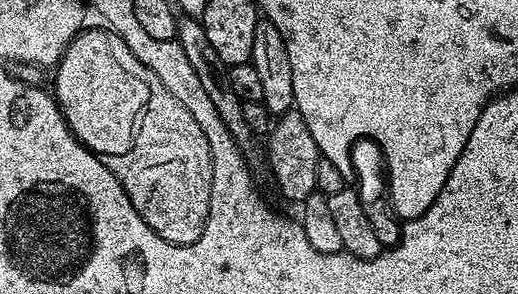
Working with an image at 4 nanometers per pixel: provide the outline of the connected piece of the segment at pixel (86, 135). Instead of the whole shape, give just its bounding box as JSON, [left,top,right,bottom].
[53,28,127,154]

